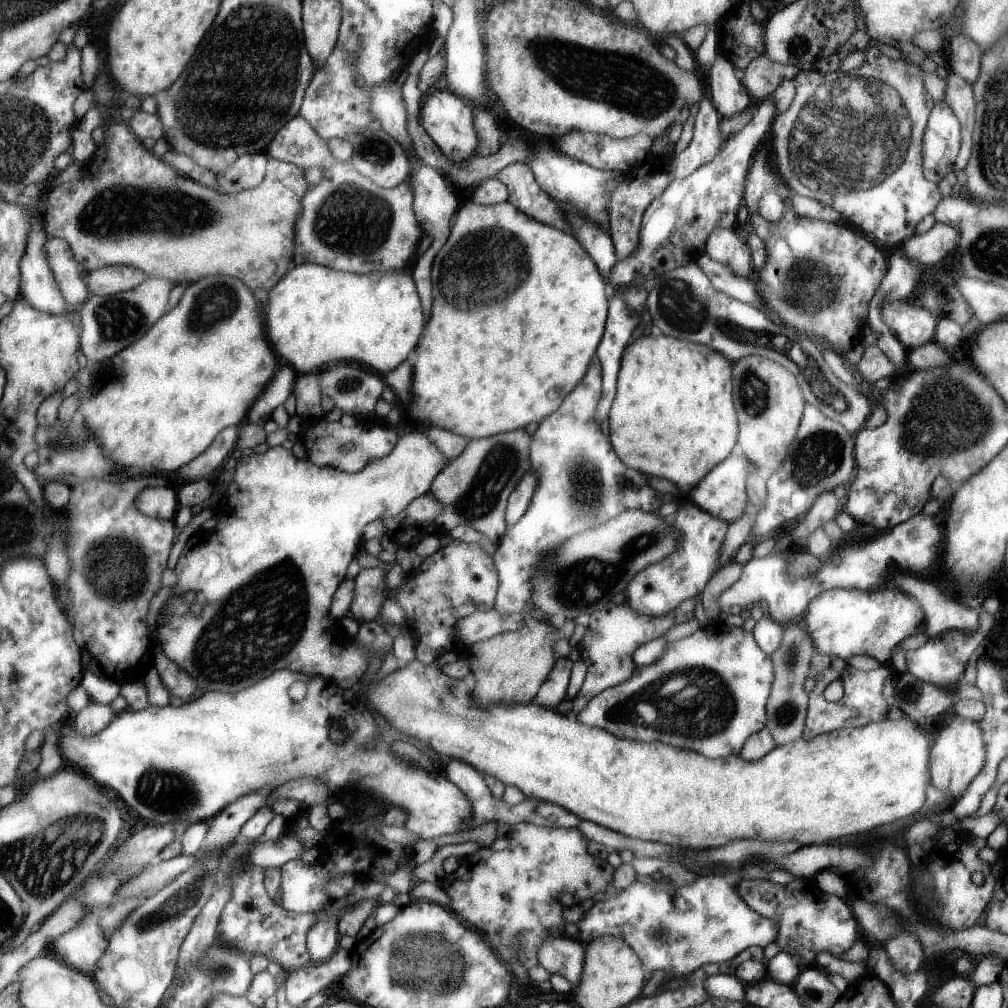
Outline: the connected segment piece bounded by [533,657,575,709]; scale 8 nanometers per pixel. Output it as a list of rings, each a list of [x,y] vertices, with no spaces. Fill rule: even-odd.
[[[558,657],[556,665],[551,670],[546,681],[540,687],[533,702],[541,707],[556,709],[556,706],[566,700],[567,686],[571,682],[571,670],[575,663],[568,657]]]

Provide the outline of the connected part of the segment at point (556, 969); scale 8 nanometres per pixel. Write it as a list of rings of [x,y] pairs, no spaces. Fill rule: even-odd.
[[[548,938],[537,953],[539,965],[551,975],[563,976],[576,990],[582,980],[585,944],[577,938]]]

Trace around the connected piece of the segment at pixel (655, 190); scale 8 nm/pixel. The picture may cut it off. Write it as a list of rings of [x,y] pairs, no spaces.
[[[710,87],[705,91],[703,100],[700,101],[699,111],[695,117],[692,140],[687,147],[680,152],[656,156],[652,153],[640,164],[623,173],[620,184],[615,187],[614,192],[609,193],[608,214],[609,225],[611,226],[611,237],[614,239],[615,251],[619,260],[624,260],[637,250],[642,230],[643,214],[648,205],[663,194],[667,186],[672,184],[676,178],[685,179],[695,173],[700,166],[707,165],[714,161],[723,148],[723,137],[719,129],[719,122],[722,117],[719,110],[716,110],[715,103],[709,96]]]

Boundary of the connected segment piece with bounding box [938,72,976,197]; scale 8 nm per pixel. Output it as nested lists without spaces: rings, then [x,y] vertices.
[[[950,72],[947,77],[946,97],[943,98],[943,101],[947,102],[958,115],[959,121],[962,123],[963,135],[961,150],[955,162],[955,170],[938,183],[942,195],[950,197],[954,184],[961,180],[962,170],[968,164],[972,154],[976,106],[973,84],[956,73]]]

